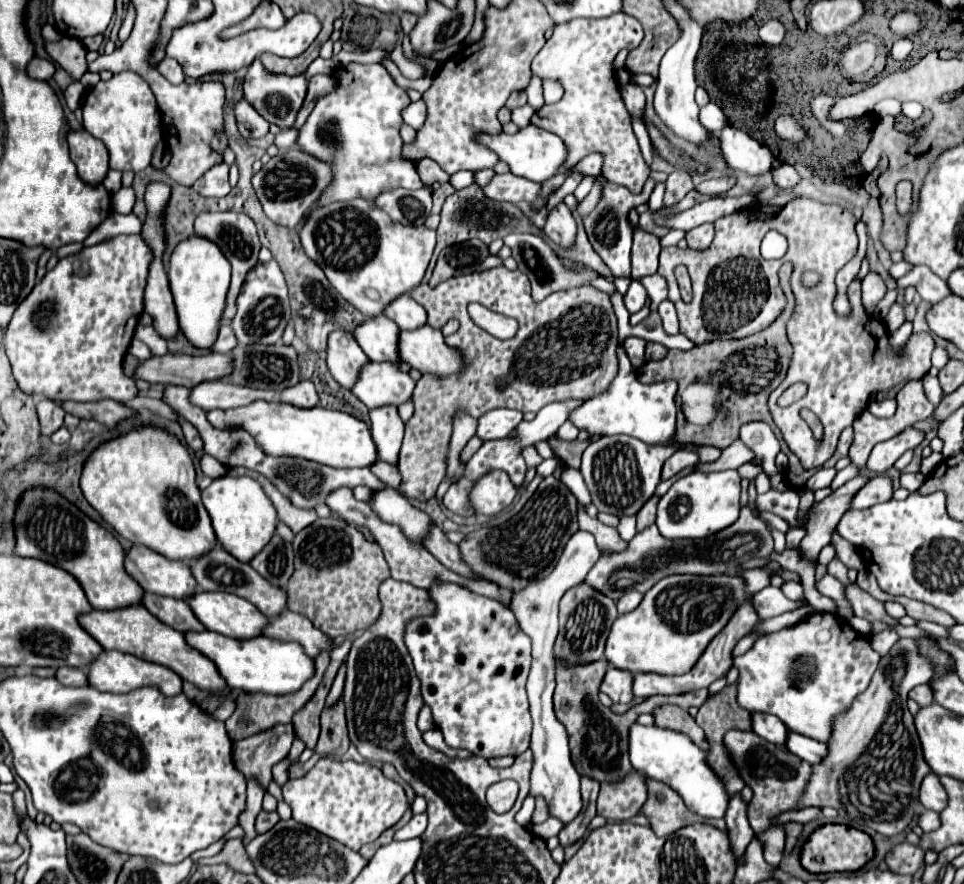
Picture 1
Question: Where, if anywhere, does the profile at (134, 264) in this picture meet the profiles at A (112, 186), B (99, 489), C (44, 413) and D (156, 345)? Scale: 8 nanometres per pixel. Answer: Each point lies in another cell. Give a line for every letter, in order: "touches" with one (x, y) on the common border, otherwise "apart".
A: apart
B: apart
C: touches (49, 399)
D: touches (134, 330)

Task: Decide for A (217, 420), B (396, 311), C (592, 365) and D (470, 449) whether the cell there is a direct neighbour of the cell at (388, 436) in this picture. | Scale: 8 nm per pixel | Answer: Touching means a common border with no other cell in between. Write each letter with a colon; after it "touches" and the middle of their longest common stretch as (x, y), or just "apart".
A: touches (373, 442)
B: apart
C: touches (401, 446)
D: apart

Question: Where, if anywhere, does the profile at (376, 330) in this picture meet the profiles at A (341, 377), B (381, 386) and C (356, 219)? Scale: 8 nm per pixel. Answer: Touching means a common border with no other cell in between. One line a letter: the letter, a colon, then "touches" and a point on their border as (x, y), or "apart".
A: touches (360, 347)
B: touches (389, 363)
C: touches (375, 316)

